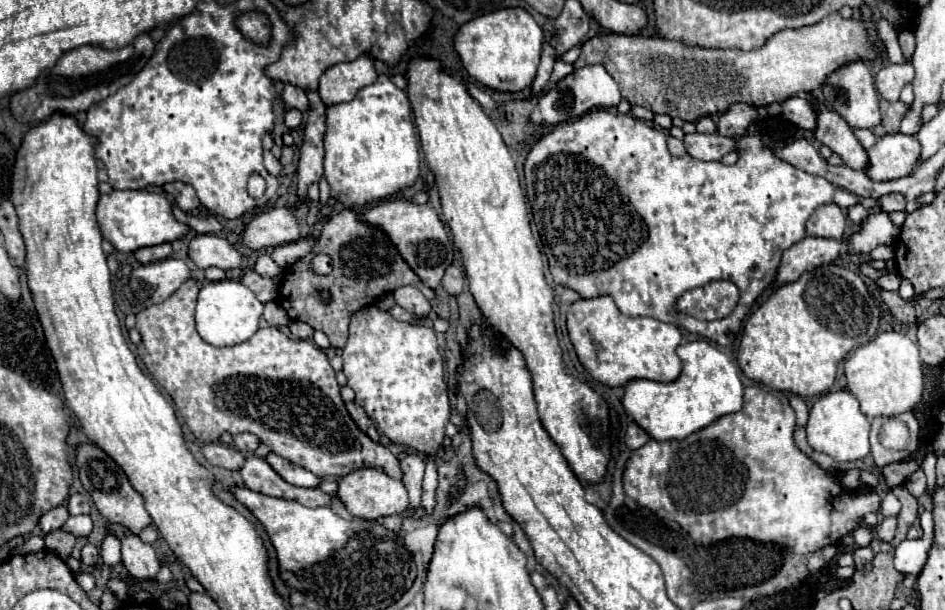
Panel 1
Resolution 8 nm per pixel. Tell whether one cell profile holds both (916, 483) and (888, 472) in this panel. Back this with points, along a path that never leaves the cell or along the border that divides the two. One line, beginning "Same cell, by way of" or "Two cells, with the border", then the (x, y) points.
Two cells, with the border (904, 485), (906, 479), (909, 479), (909, 476), (920, 468)

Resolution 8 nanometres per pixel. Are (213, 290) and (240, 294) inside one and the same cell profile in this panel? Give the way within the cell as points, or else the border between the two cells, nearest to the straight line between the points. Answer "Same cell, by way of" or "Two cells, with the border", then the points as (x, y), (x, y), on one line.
Same cell, by way of (227, 294)

